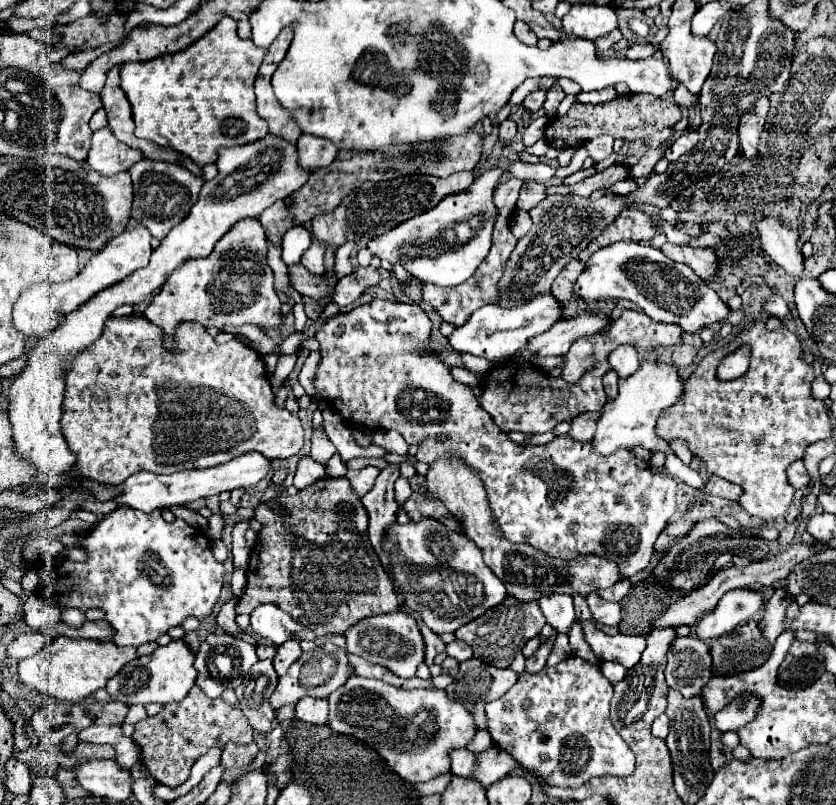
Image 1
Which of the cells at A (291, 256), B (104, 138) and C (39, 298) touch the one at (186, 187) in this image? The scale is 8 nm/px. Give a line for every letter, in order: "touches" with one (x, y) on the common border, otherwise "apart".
A: apart
B: touches (135, 163)
C: touches (147, 229)

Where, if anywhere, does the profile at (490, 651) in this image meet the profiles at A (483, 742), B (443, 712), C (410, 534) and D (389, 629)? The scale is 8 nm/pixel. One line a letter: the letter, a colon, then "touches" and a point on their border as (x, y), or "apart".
A: apart
B: apart
C: touches (480, 615)
D: apart

